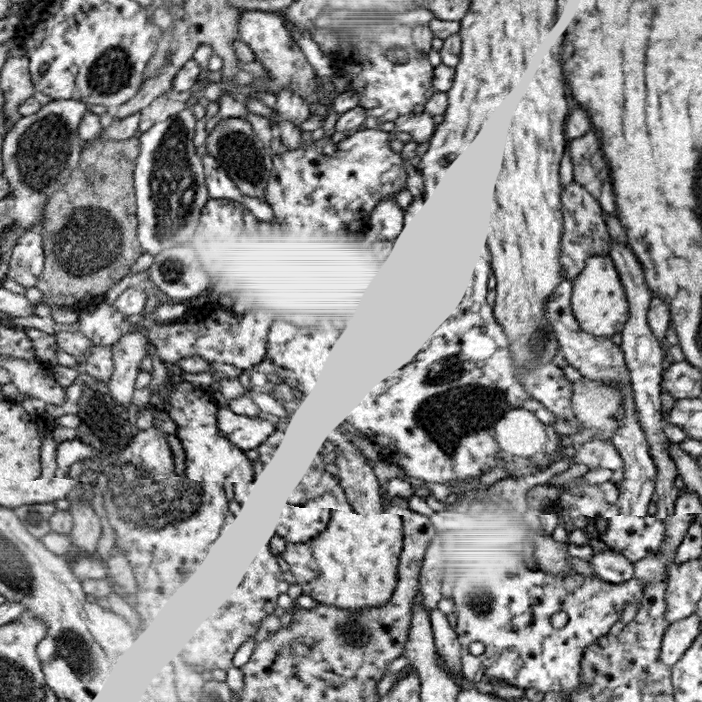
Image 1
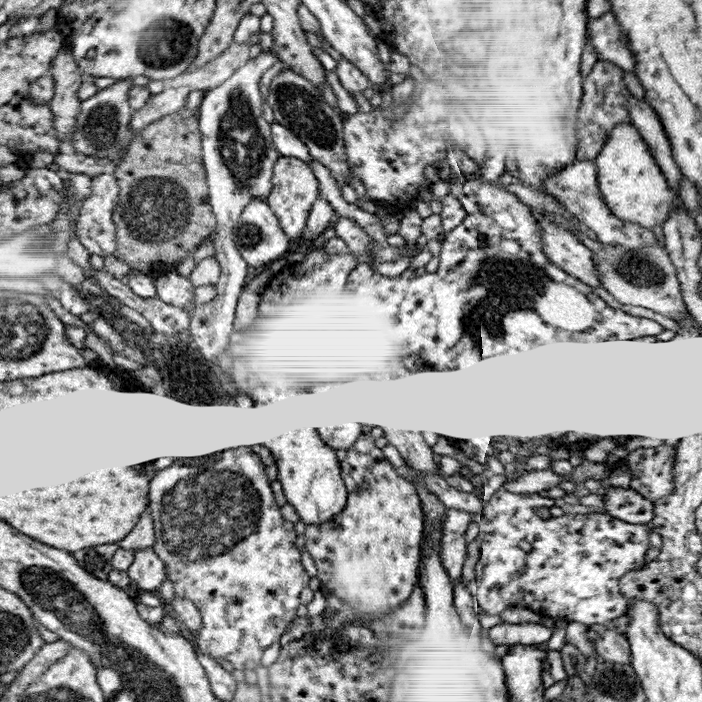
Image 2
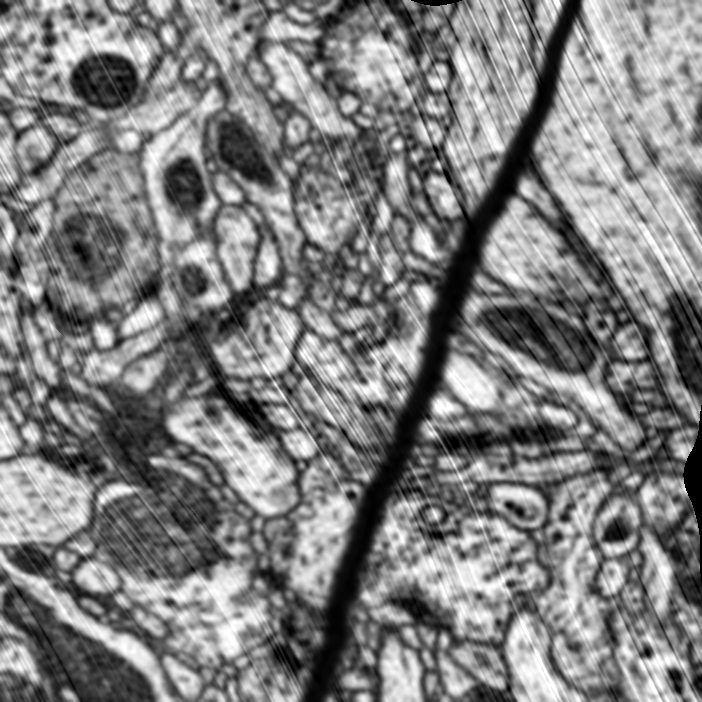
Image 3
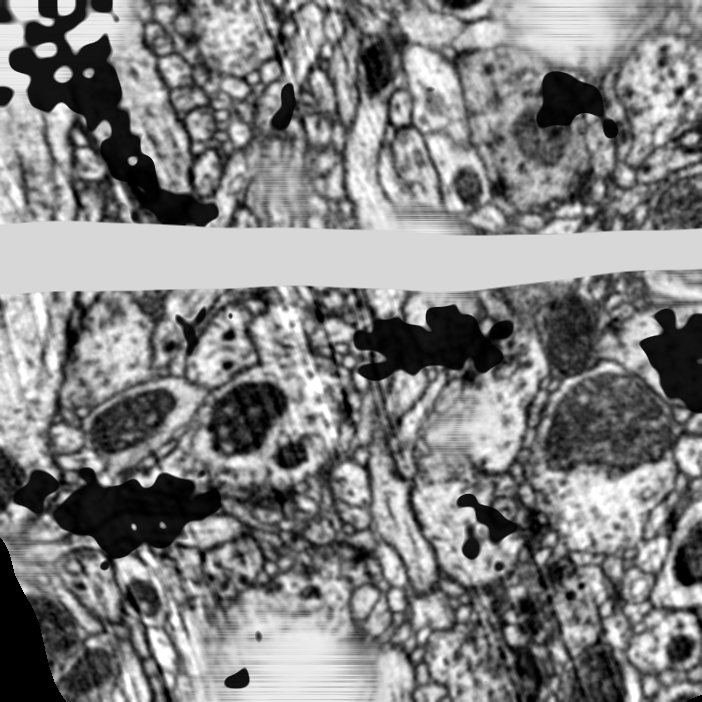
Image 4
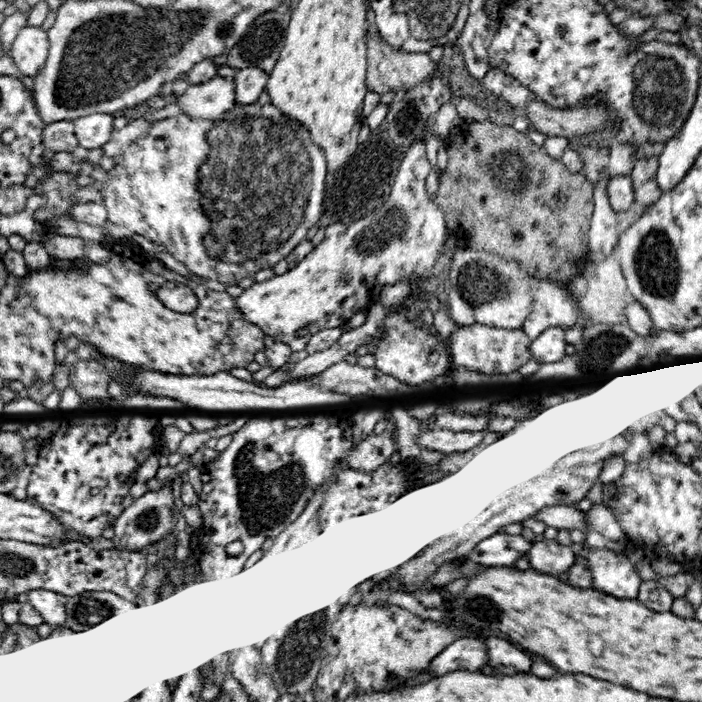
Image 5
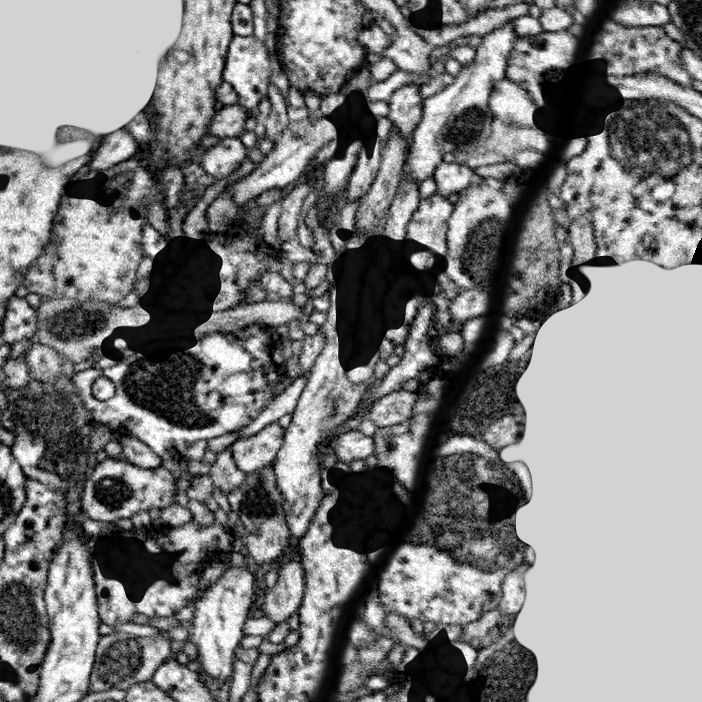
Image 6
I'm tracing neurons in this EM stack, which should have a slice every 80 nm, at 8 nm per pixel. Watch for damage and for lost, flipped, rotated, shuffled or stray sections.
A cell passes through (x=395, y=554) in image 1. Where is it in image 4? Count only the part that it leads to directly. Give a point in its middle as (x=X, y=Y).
(x=489, y=687)

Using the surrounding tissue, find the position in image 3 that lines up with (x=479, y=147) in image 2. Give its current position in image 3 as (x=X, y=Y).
(x=425, y=231)

